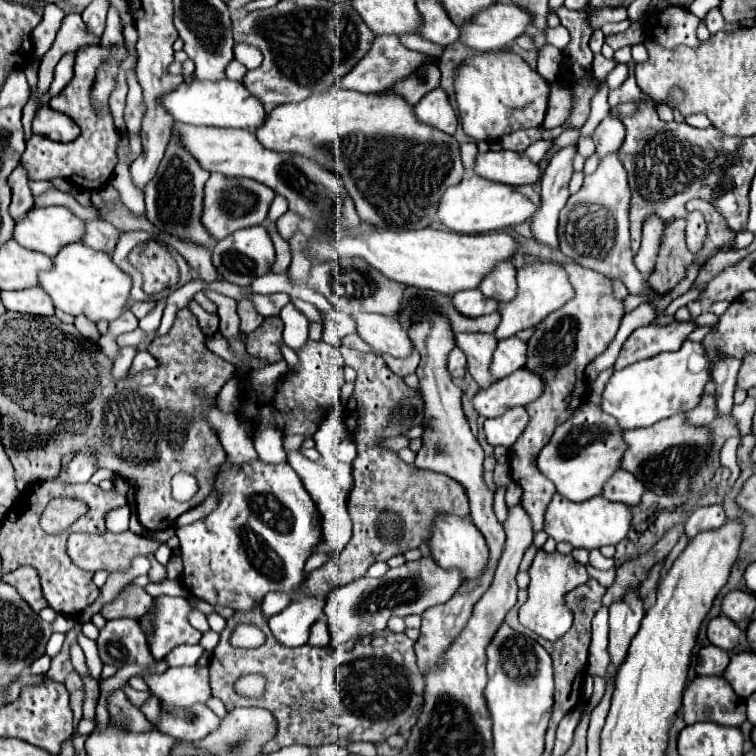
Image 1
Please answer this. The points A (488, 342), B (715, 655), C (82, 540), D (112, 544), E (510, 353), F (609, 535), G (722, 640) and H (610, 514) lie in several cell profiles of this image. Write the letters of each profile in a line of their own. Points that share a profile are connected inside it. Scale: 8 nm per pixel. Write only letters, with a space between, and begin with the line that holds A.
A
B
C D
E
F H
G

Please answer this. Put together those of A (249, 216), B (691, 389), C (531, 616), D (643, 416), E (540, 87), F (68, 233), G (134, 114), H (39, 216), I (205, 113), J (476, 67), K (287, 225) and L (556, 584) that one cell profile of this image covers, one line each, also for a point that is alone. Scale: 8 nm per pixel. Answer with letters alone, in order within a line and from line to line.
A
B D
C L
E J
F H
G
I
K

